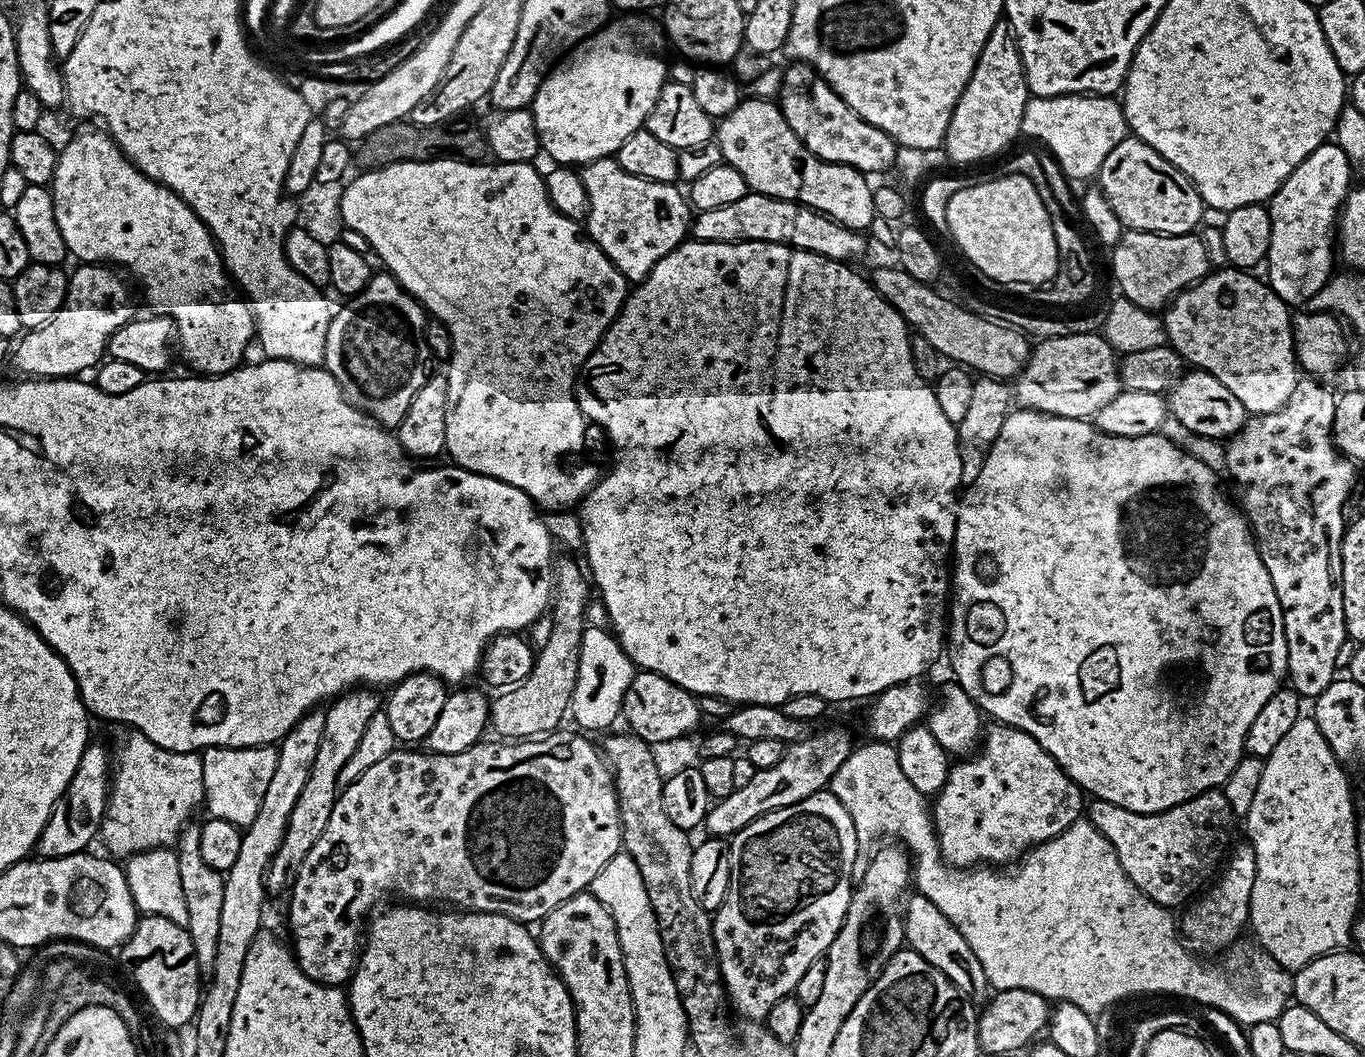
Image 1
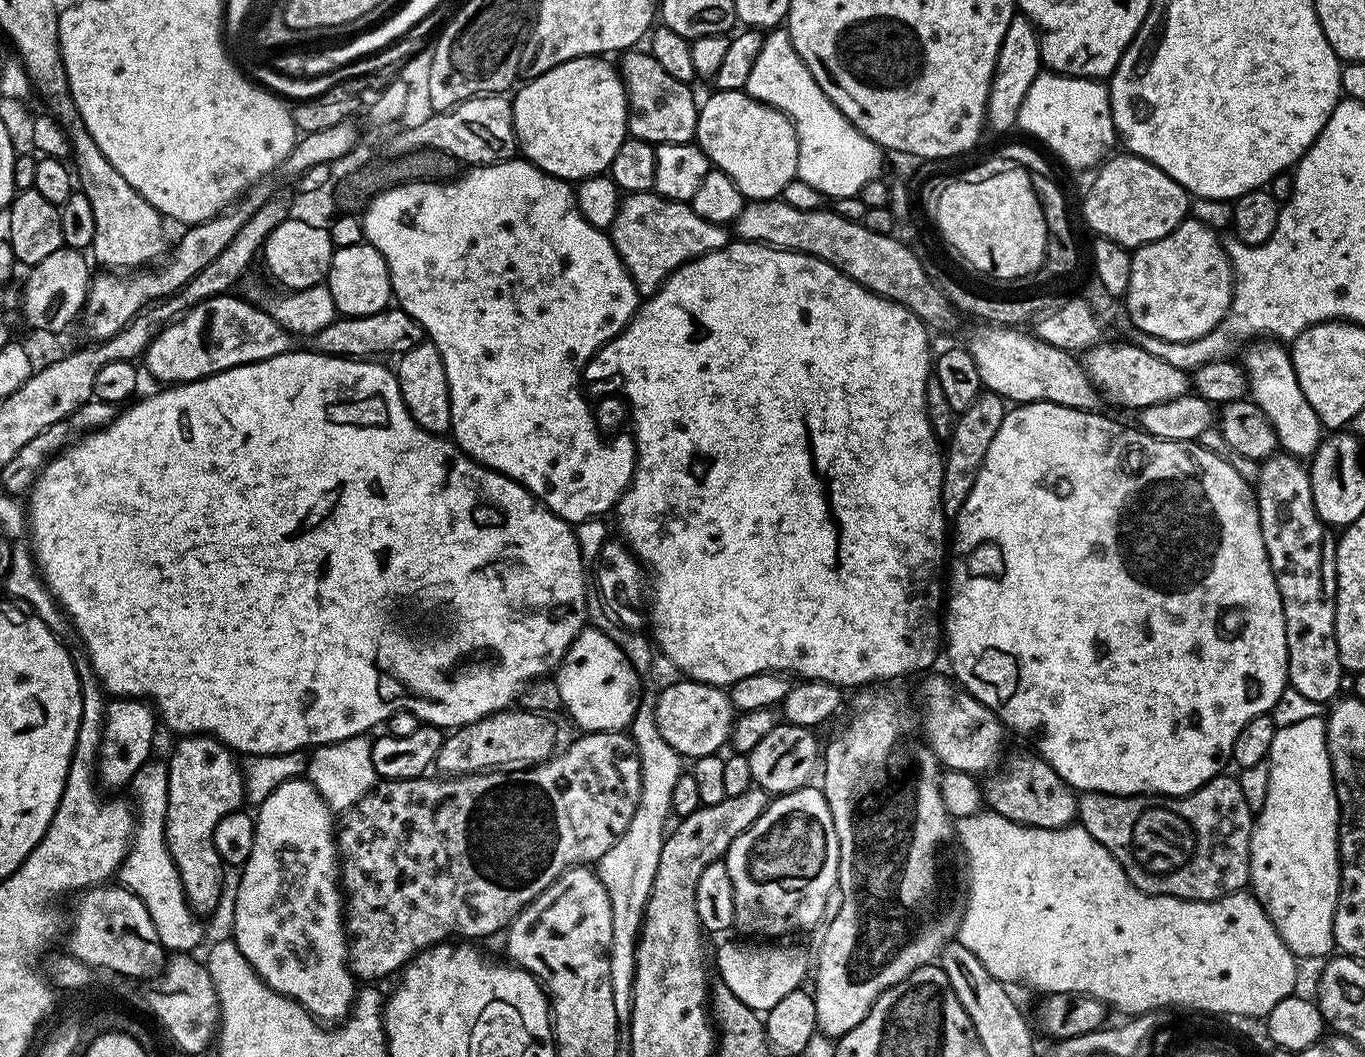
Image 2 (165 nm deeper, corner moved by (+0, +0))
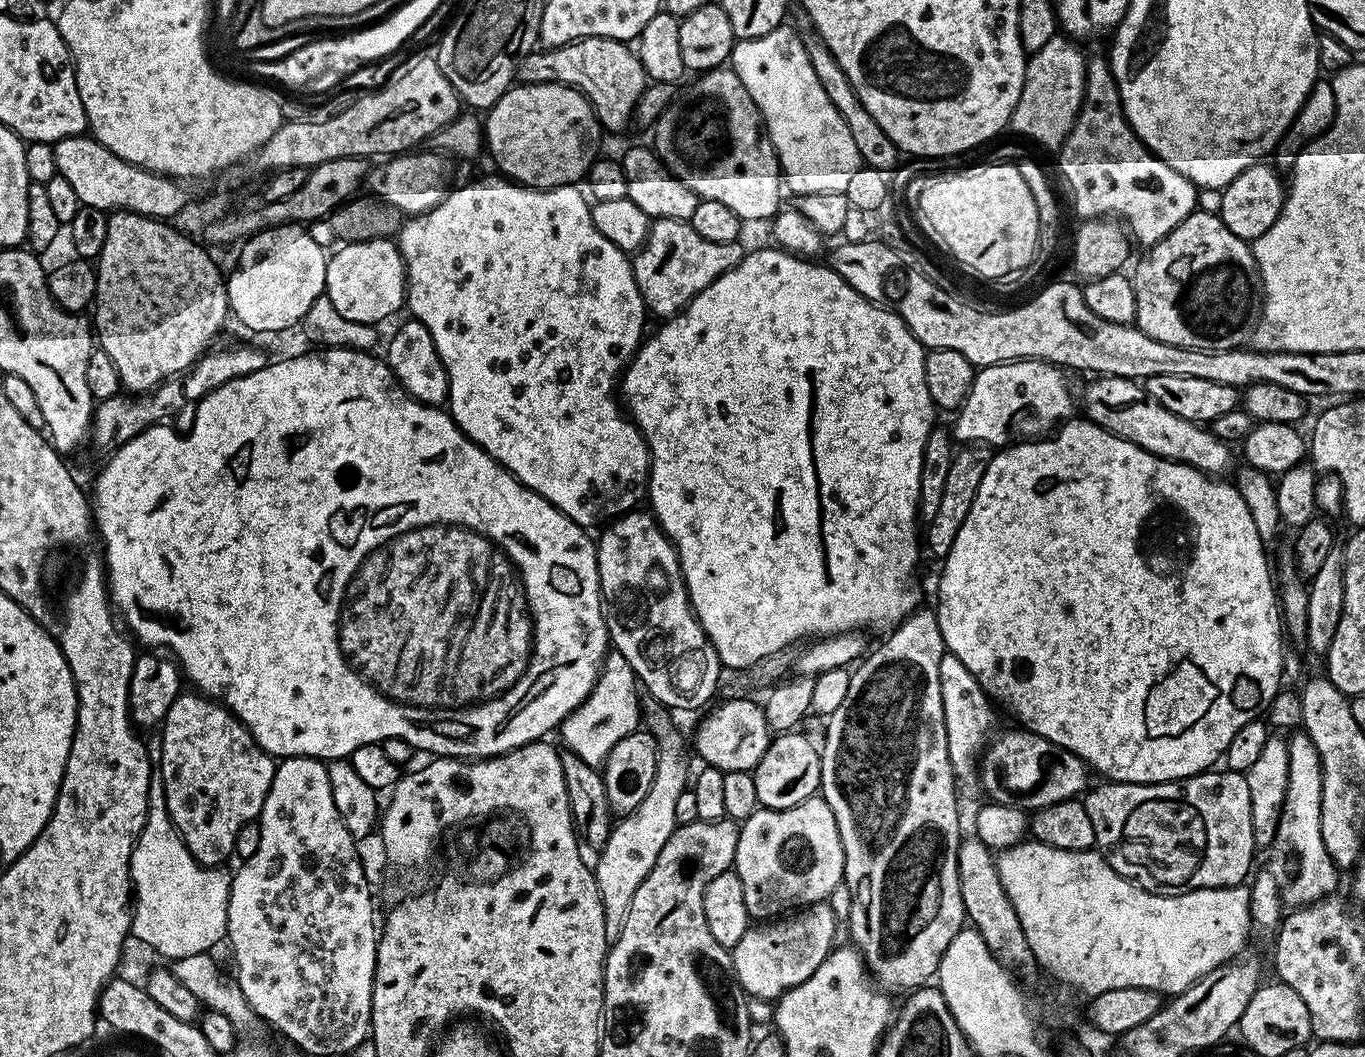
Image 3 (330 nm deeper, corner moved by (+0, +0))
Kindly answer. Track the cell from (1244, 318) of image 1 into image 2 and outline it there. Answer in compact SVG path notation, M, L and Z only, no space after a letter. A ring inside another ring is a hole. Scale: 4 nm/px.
M1260 338L1249 343L1242 365L1248 378L1248 392L1254 403L1266 414L1270 426L1276 431L1276 443L1287 455L1297 458L1311 457L1322 439L1322 425L1318 414L1306 400L1298 384L1289 349L1283 343Z

